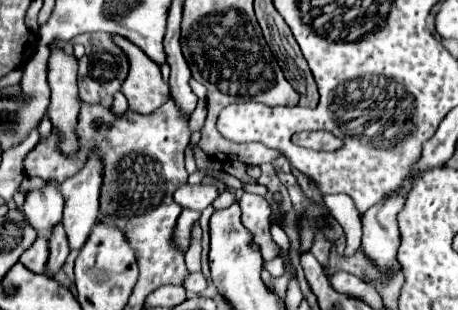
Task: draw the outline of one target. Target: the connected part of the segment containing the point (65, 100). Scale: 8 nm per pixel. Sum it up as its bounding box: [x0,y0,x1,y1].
[48,49,78,155]

